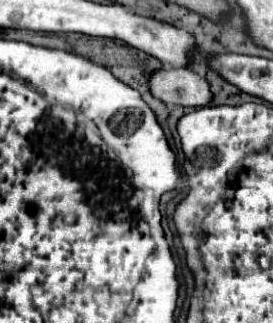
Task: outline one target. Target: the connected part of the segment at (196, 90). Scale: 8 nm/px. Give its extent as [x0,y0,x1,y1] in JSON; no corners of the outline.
[150,69,212,107]

